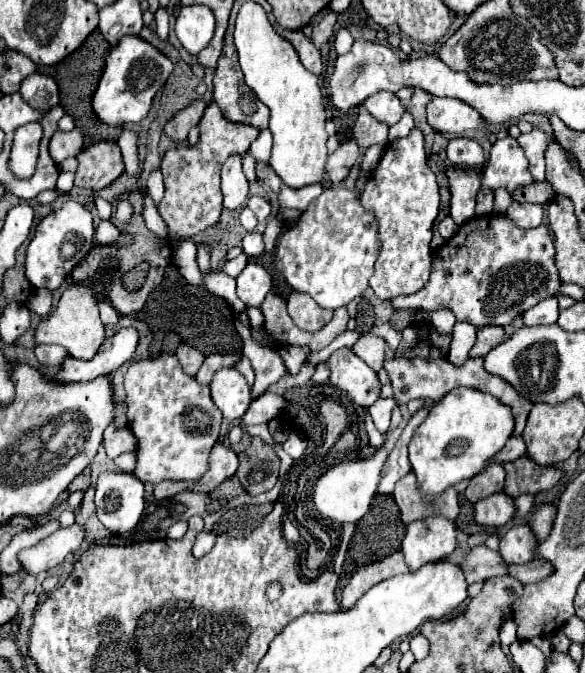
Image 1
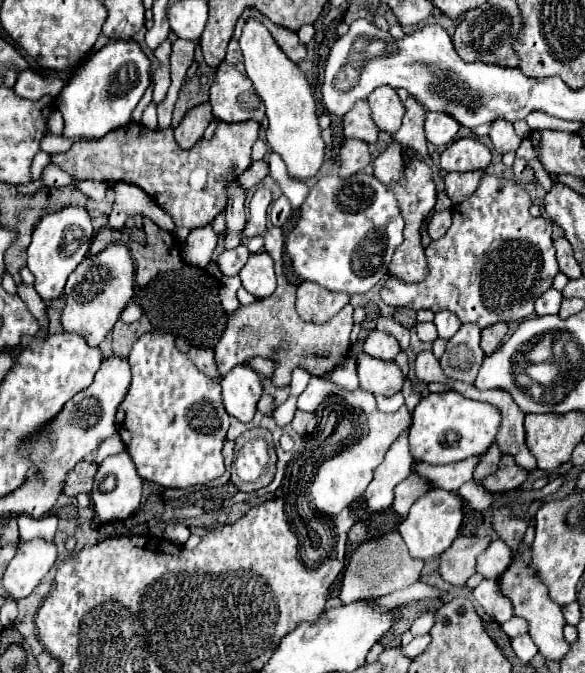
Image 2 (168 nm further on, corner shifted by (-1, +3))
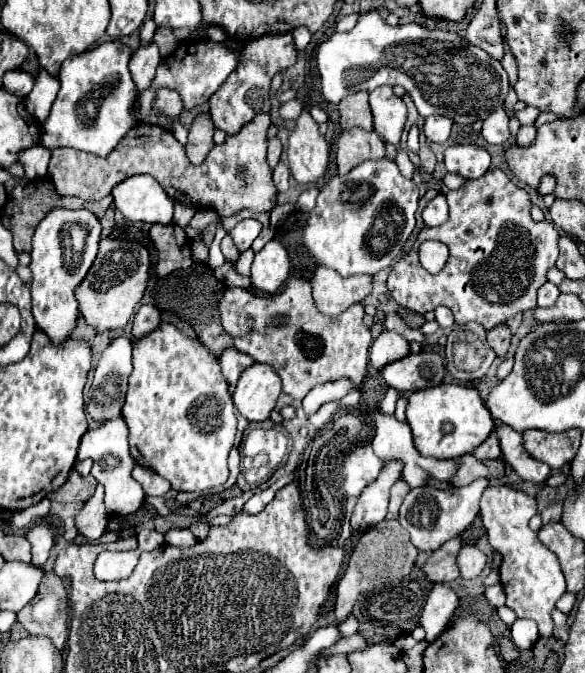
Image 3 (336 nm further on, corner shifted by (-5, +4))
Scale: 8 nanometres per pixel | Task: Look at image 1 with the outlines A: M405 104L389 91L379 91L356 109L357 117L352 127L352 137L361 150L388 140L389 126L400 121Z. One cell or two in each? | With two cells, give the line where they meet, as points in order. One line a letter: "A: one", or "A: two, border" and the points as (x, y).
A: two, border (362, 106), (375, 117), (388, 126)

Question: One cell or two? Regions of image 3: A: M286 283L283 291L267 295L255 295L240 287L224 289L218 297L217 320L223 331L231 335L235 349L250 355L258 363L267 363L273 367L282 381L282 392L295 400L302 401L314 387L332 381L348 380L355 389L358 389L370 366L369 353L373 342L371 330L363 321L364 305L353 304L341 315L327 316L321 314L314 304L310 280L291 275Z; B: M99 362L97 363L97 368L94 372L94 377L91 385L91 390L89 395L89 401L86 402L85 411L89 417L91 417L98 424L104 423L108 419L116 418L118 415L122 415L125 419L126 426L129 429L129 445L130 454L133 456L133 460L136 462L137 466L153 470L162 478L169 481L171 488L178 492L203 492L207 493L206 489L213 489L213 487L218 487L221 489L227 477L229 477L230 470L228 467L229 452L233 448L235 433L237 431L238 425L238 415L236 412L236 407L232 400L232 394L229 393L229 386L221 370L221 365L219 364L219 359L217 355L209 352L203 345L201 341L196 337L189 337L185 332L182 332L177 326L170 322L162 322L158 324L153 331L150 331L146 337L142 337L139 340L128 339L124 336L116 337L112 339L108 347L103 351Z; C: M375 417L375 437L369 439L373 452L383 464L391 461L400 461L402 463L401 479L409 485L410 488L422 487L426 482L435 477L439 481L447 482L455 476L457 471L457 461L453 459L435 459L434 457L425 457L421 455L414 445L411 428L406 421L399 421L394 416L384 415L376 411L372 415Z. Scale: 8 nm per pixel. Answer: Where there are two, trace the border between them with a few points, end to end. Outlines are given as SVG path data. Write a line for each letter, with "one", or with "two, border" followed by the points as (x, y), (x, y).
A: one
B: two, border (133, 341), (131, 343), (132, 368), (127, 380), (125, 398), (121, 408), (122, 414)
C: one

